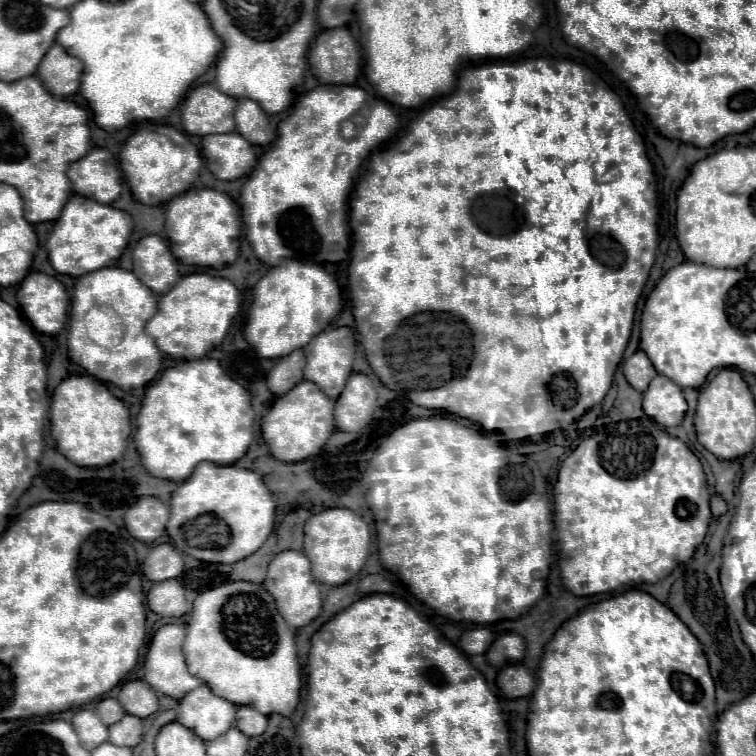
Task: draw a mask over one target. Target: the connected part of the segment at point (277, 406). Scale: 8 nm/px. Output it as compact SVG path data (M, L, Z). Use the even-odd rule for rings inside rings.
M303 380L285 396L277 398L267 416L261 420L261 434L269 452L281 462L303 462L309 456L319 454L335 430L333 406L335 402L321 394L321 390L309 380Z

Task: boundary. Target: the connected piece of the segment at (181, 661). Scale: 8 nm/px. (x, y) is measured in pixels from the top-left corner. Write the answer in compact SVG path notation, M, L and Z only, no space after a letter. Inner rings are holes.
M165 624L161 626L151 644L149 644L149 650L147 650L147 656L145 656L145 682L161 692L161 694L167 694L175 700L181 700L189 690L195 690L197 686L201 686L201 678L197 676L191 676L187 672L187 664L185 664L185 658L183 658L183 652L181 652L181 646L183 646L183 640L185 640L185 626L181 624Z

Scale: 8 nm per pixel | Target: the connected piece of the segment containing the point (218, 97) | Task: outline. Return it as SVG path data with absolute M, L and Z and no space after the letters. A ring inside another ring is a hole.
M211 84L197 86L187 94L181 106L183 130L191 136L233 132L235 104L235 98L229 98Z

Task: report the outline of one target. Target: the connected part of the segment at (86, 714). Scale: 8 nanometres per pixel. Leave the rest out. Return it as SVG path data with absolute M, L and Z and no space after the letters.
M77 710L73 716L73 728L77 730L81 744L87 750L97 748L101 742L105 742L109 738L107 726L97 718L97 714L93 710Z

